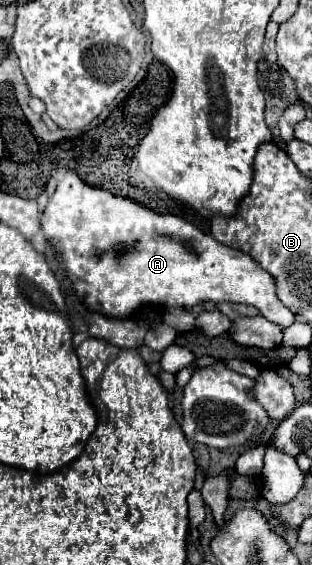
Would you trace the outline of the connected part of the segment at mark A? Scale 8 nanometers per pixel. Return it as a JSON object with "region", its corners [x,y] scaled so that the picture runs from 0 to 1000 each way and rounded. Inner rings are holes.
{"region":[[[231,301],[205,304],[199,319],[186,322],[179,340],[135,379],[135,404],[147,425],[179,439],[212,488],[237,499],[250,531],[282,549],[321,552],[333,545],[333,556],[346,559],[404,563],[436,545],[481,535],[532,538],[538,545],[609,545],[641,535],[769,535],[827,545],[840,559],[897,573],[904,581],[923,581],[942,570],[936,549],[923,549],[885,524],[885,499],[872,485],[853,485],[853,478],[827,471],[801,450],[705,432],[673,414],[647,411],[577,382],[506,379],[410,350],[385,350],[346,336],[282,329]]]}

